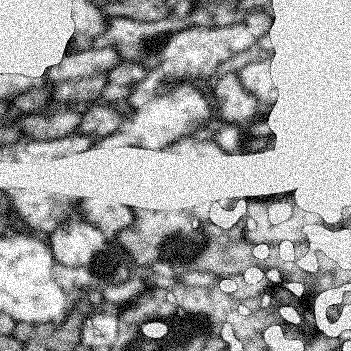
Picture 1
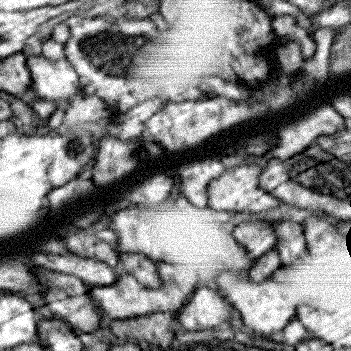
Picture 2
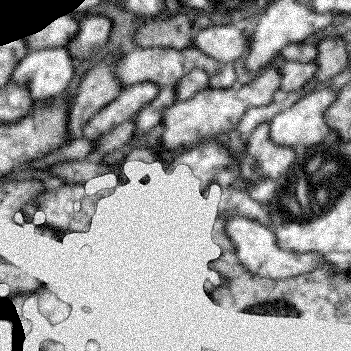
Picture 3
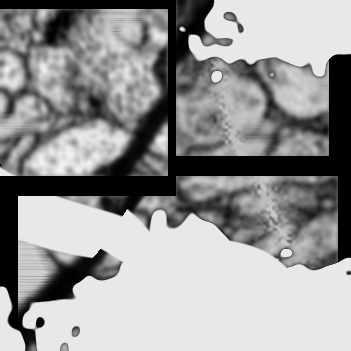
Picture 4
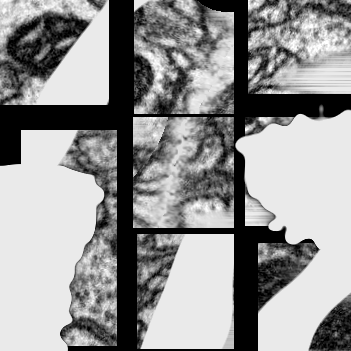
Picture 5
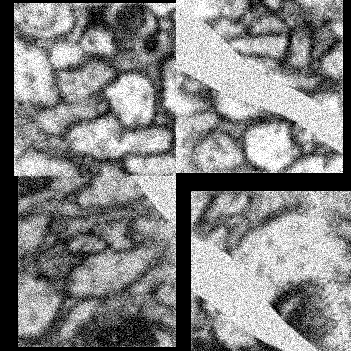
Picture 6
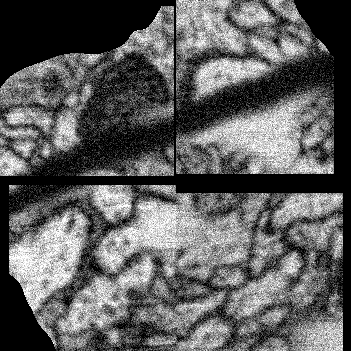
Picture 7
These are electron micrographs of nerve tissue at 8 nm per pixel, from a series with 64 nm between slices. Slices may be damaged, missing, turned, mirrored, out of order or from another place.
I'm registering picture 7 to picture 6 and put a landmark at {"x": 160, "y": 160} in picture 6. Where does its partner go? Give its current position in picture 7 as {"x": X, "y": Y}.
{"x": 131, "y": 272}

